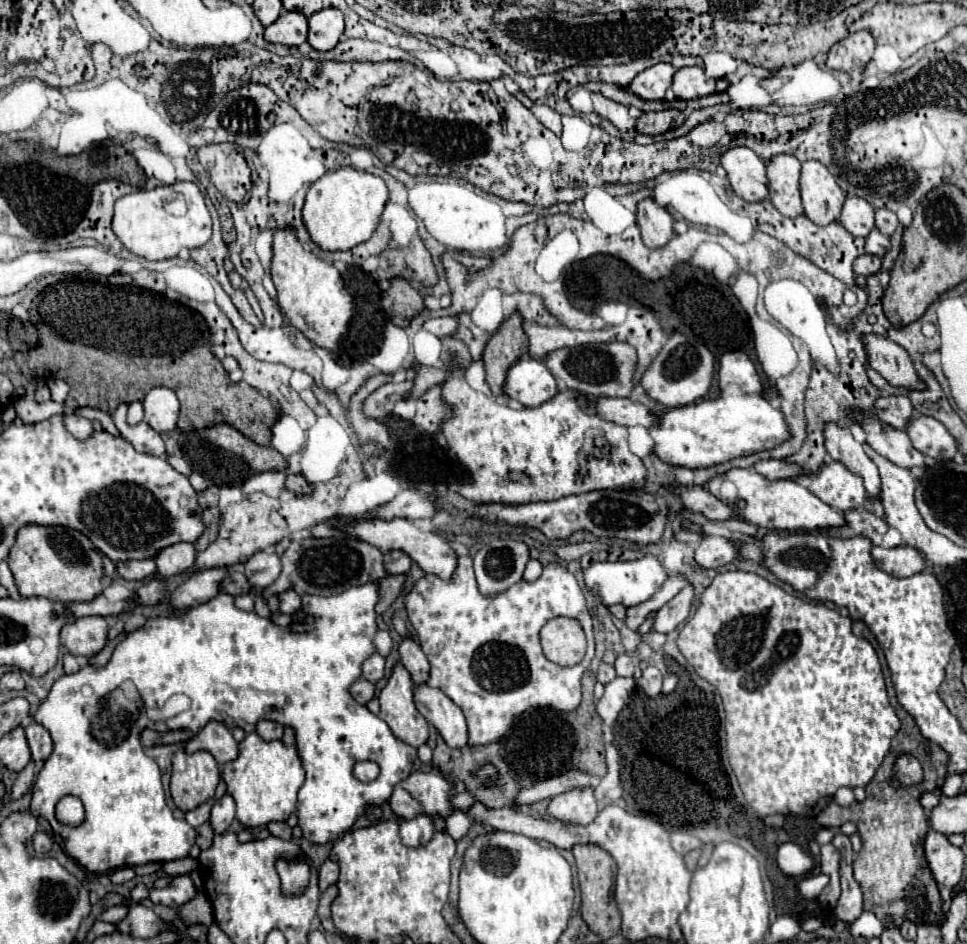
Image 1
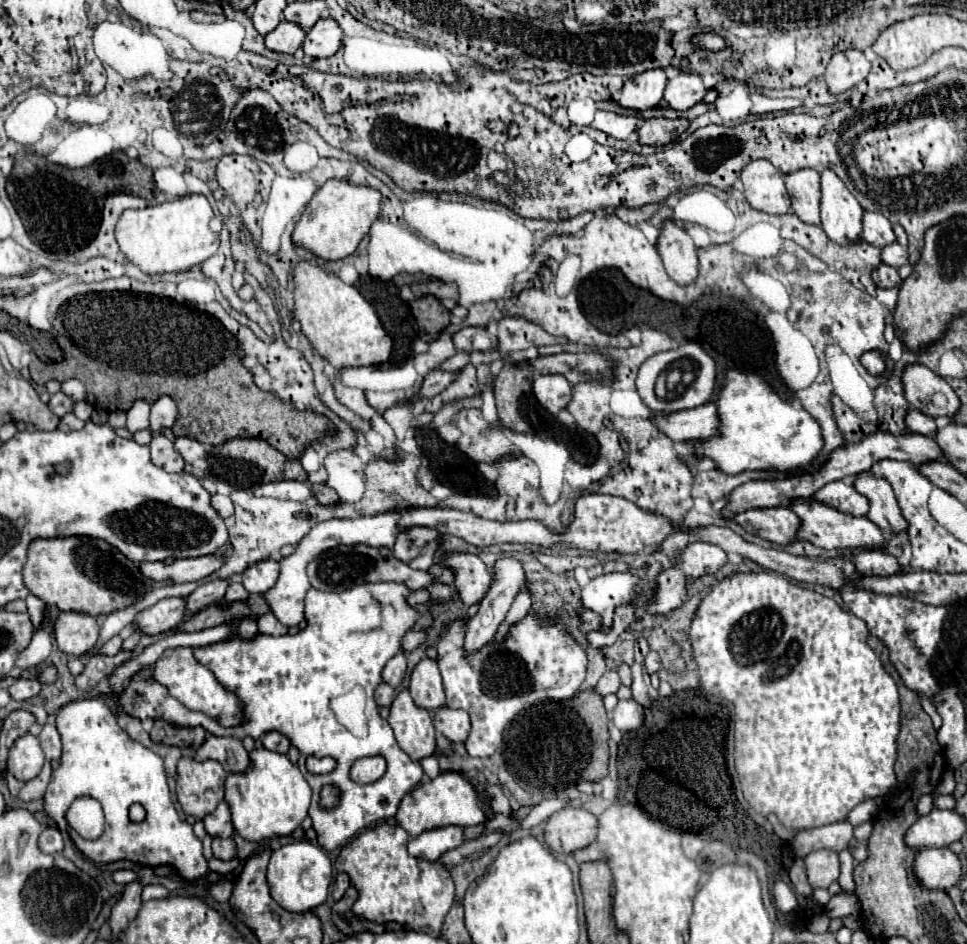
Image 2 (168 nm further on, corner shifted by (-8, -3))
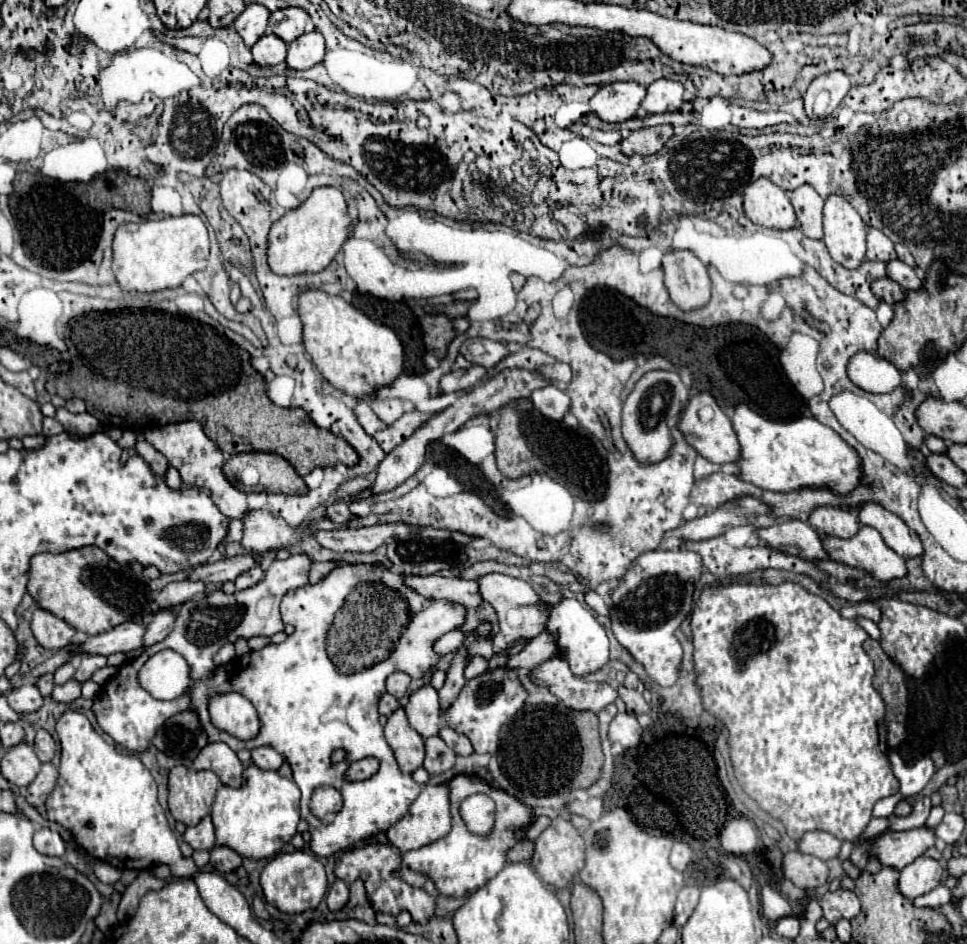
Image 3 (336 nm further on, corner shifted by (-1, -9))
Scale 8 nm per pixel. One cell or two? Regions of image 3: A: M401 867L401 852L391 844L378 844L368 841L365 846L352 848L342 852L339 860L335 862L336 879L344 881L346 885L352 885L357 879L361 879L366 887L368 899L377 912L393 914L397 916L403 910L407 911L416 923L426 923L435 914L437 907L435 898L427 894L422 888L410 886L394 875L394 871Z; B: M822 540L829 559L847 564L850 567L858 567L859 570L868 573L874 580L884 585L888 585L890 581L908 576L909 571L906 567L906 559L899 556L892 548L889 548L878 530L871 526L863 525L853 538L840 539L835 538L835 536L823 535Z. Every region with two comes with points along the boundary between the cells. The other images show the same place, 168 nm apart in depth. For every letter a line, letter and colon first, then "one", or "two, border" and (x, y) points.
A: one
B: one

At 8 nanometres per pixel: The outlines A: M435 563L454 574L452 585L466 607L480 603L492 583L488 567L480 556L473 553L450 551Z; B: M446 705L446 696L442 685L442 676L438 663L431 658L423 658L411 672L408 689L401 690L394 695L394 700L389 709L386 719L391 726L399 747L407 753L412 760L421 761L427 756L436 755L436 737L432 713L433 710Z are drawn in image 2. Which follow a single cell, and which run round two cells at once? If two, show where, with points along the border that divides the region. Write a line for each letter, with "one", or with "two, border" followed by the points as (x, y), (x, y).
A: one
B: two, border (408, 688), (412, 699), (431, 713)

